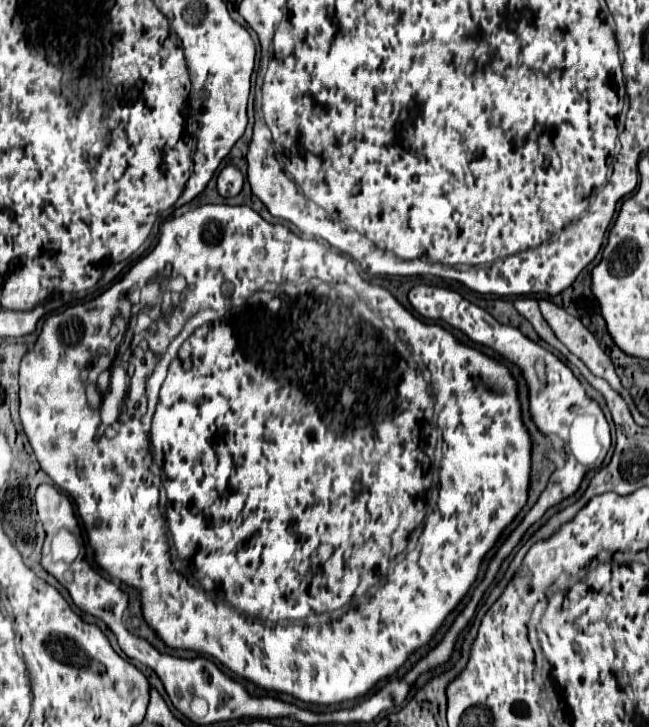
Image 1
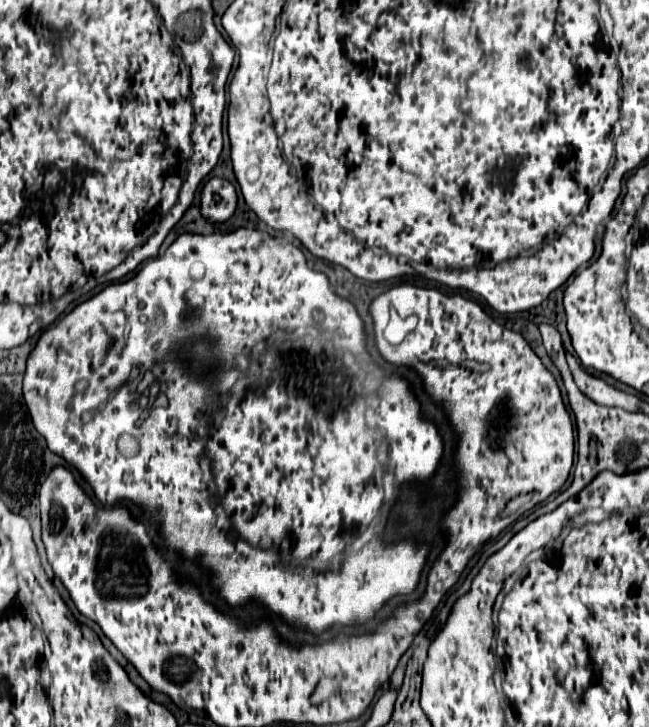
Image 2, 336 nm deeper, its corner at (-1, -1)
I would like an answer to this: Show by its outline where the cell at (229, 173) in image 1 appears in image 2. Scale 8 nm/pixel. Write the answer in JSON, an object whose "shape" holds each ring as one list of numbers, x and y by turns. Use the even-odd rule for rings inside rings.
{"shape":[[212,177,202,189,202,215,210,221,226,221,236,211,236,189,230,181]]}

